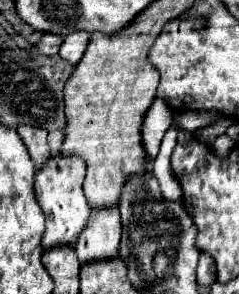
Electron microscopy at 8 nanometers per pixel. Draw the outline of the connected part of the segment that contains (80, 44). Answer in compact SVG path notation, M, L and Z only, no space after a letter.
M87 31L69 33L69 35L65 37L65 43L61 45L59 55L61 55L63 59L67 59L69 63L75 65L77 61L81 61L81 57L83 57L83 53L85 53L85 49L87 49L89 37L91 37L91 33L87 33Z

